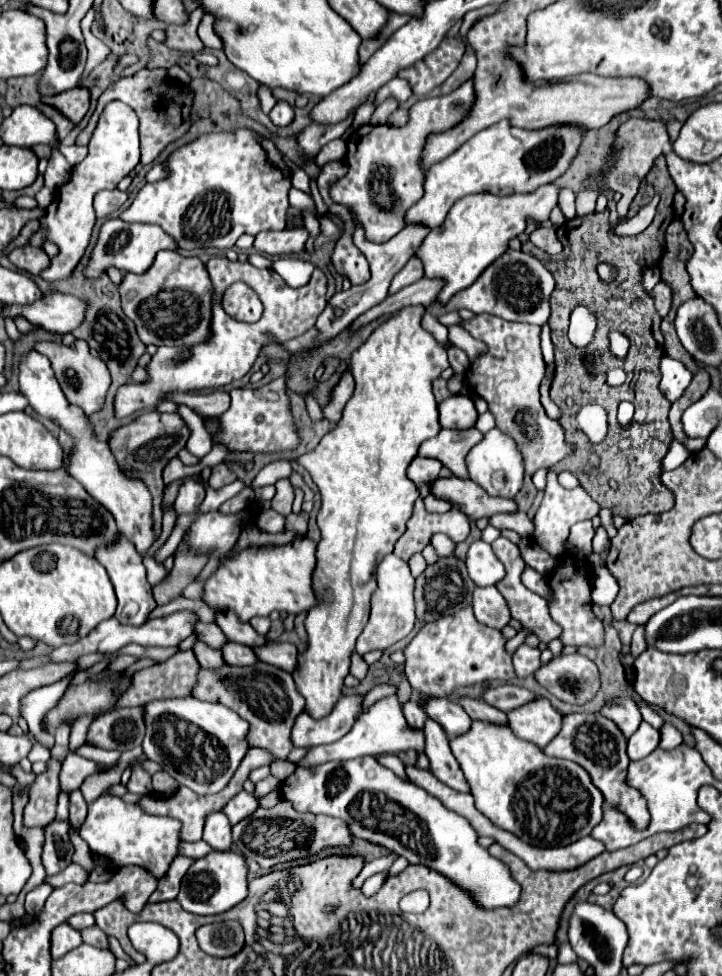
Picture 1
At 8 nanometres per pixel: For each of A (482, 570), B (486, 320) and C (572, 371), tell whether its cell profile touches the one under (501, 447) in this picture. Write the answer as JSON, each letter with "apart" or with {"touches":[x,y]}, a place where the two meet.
{"A":"apart","B":{"touches":[515,445]},"C":"apart"}

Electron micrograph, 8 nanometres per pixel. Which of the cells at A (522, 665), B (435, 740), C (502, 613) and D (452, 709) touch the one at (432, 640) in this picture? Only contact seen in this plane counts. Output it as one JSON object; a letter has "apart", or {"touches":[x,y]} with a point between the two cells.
{"A":{"touches":[512,665]},"B":"apart","C":{"touches":[481,622]},"D":{"touches":[438,697]}}

